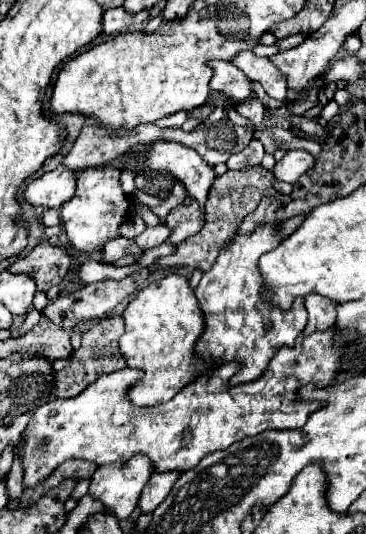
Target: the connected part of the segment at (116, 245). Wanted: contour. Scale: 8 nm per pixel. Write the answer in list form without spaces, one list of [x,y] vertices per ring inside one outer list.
[[[119,236],[119,238],[111,240],[111,242],[103,248],[101,258],[103,258],[105,262],[115,262],[115,260],[125,258],[125,256],[133,256],[135,260],[139,260],[141,254],[143,254],[143,250],[135,244],[135,240],[127,240],[127,238]]]

